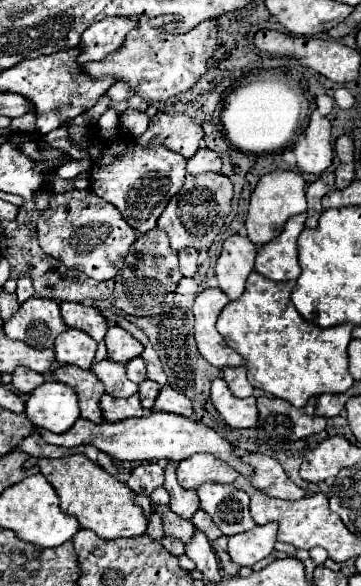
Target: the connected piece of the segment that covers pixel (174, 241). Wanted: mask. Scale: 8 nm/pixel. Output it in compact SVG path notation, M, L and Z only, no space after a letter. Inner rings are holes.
M215 172L197 176L187 174L185 186L169 200L167 208L157 220L157 226L167 232L171 248L175 252L181 252L183 248L189 246L195 248L197 252L205 252L209 250L215 236L223 228L225 216L231 212L231 198L233 198L233 184L225 174L215 174Z

